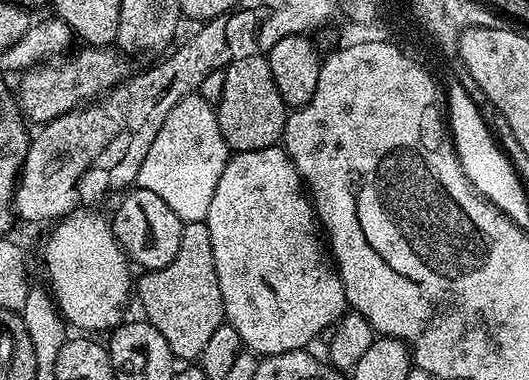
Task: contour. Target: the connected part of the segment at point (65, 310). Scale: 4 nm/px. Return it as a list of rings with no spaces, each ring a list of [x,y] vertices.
[[[89,210],[74,211],[54,226],[57,228],[45,243],[45,275],[57,310],[70,328],[78,327],[81,333],[109,333],[126,318],[125,306],[129,299],[131,303],[135,275],[129,272],[131,260],[117,244],[112,222]]]

